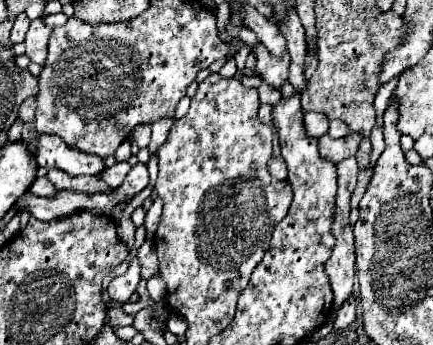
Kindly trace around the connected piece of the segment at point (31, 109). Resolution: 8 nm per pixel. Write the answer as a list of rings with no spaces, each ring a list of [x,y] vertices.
[[[27,97],[23,103],[21,103],[21,107],[19,107],[19,119],[21,121],[31,121],[33,119],[33,115],[35,115],[35,97]]]

